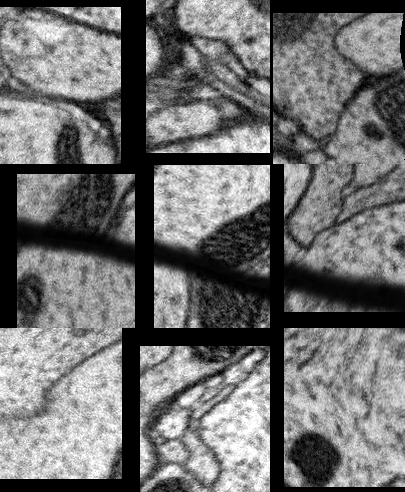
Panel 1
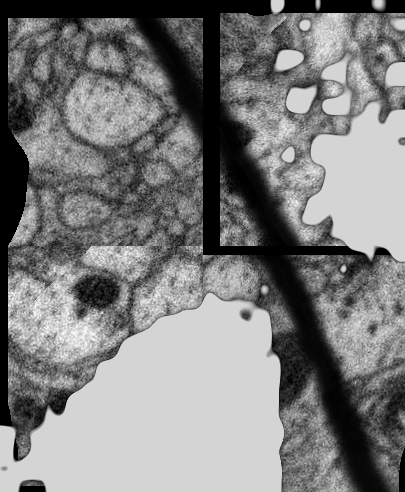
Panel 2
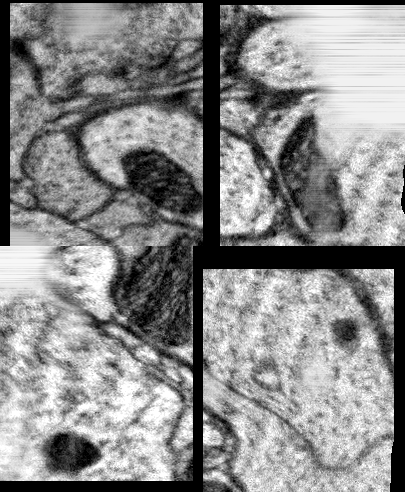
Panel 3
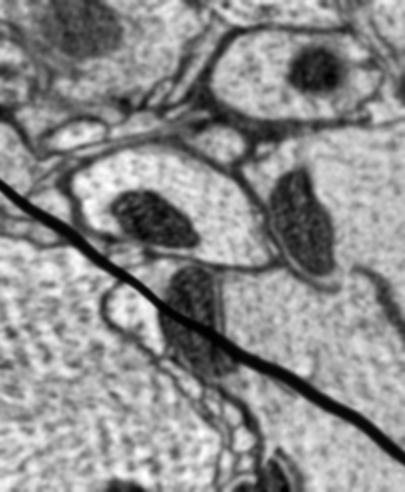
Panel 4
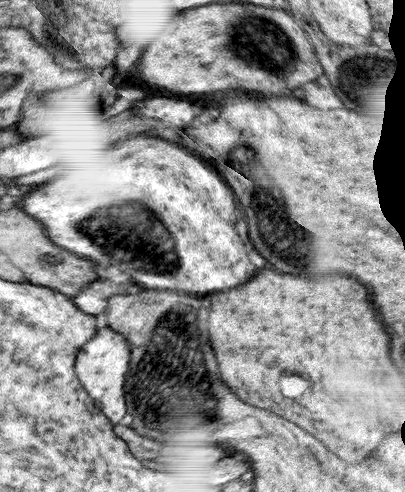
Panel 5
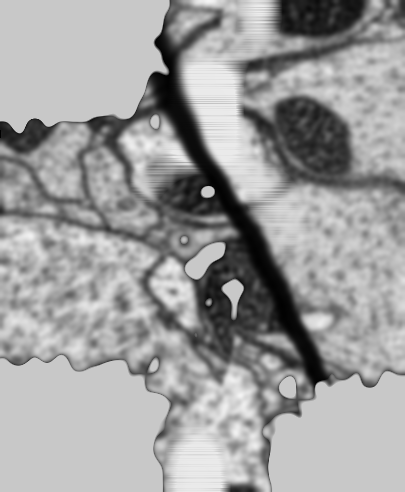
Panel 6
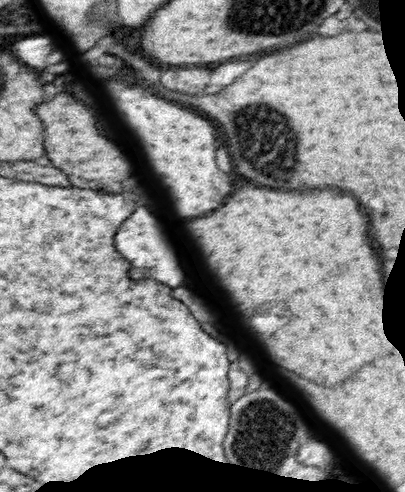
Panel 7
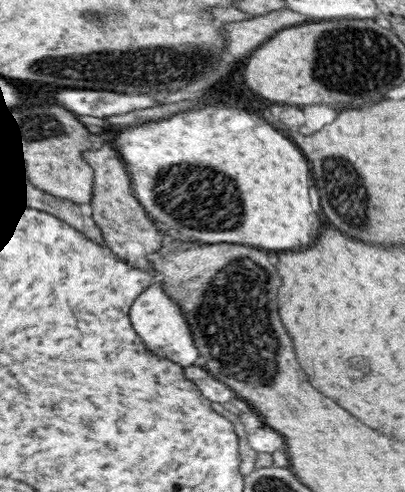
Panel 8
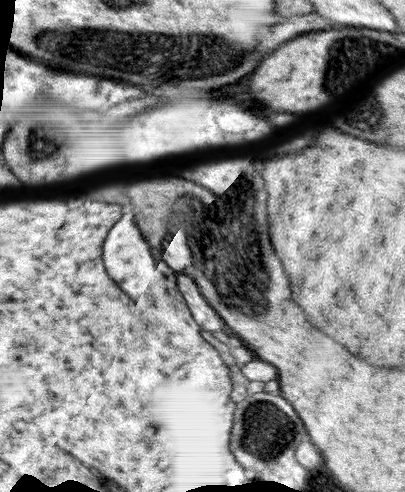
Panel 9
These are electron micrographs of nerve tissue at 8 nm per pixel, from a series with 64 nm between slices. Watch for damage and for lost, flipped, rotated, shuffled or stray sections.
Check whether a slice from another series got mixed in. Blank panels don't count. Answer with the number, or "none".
2

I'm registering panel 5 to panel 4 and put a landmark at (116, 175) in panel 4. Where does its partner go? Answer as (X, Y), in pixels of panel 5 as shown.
(81, 195)

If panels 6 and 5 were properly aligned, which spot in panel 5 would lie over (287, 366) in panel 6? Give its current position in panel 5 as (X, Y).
(221, 459)

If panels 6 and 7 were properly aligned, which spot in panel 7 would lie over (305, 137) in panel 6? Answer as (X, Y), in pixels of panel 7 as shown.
(259, 146)

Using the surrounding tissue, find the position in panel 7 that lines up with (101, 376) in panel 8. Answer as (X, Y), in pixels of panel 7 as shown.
(78, 313)

